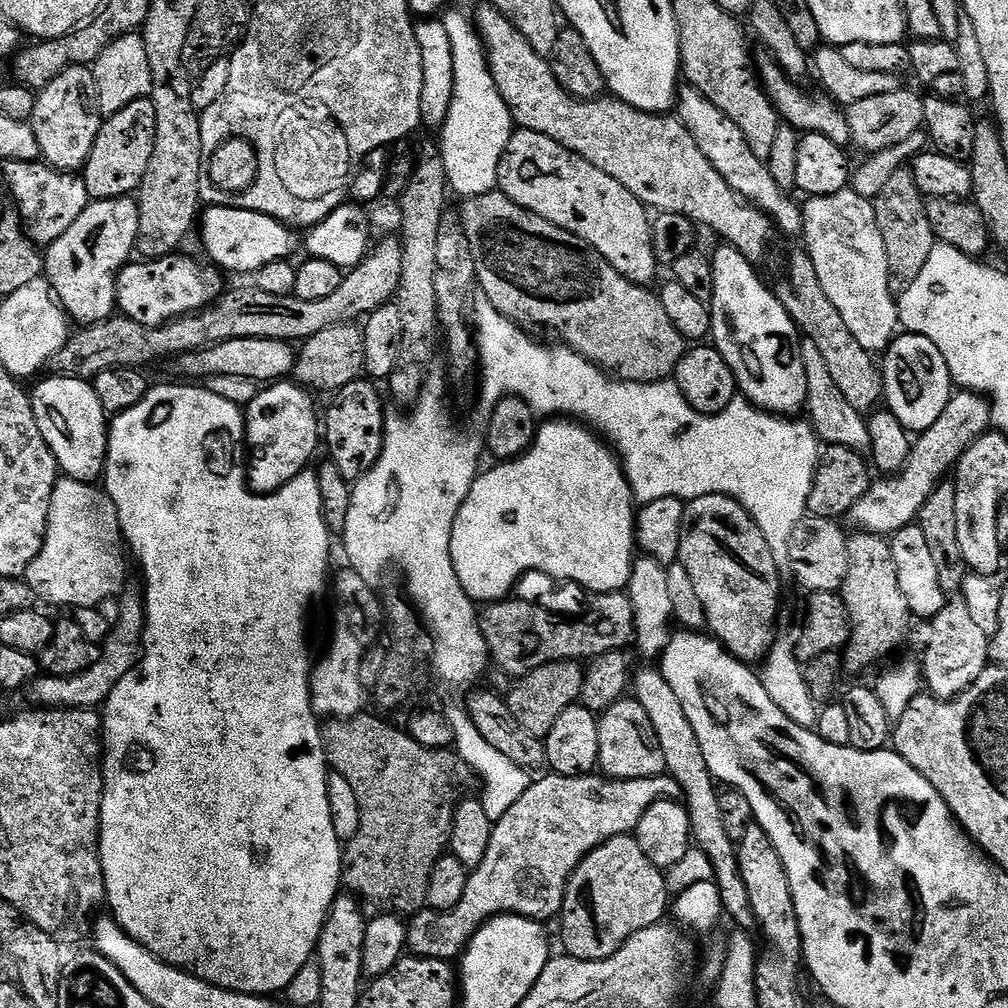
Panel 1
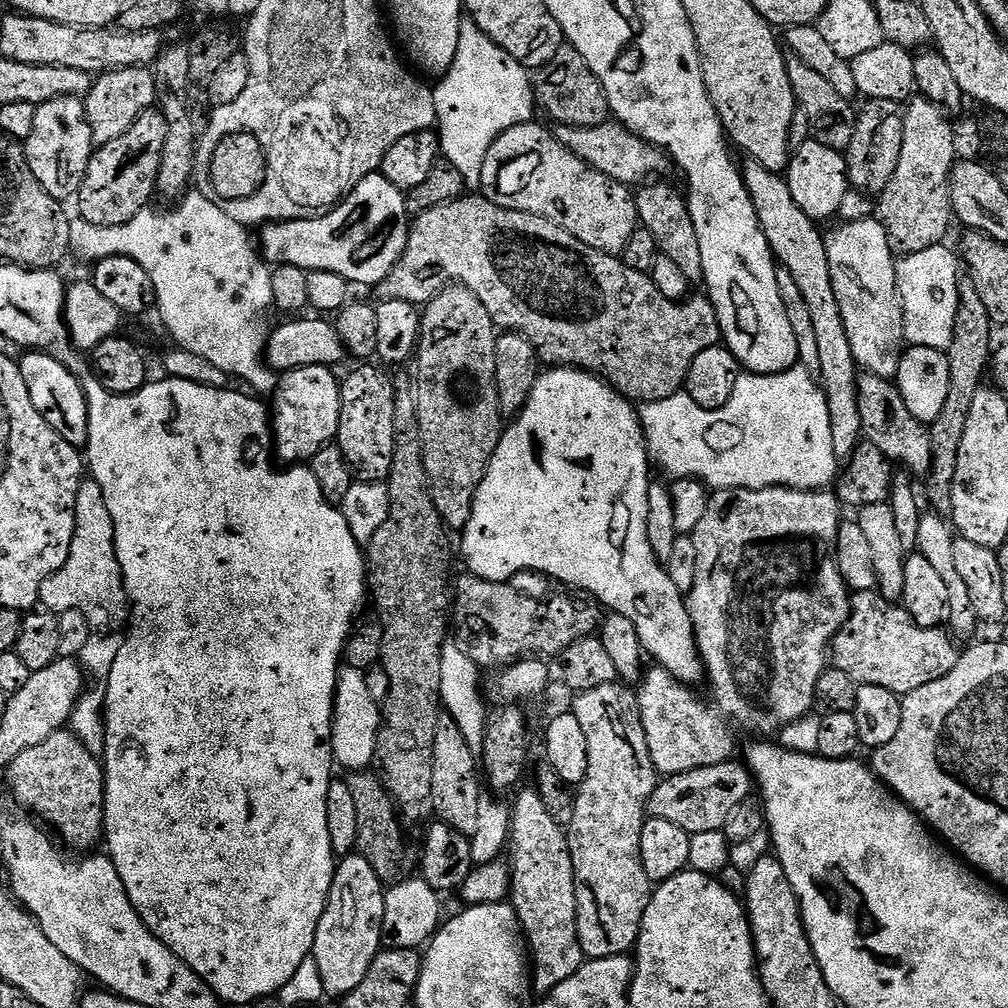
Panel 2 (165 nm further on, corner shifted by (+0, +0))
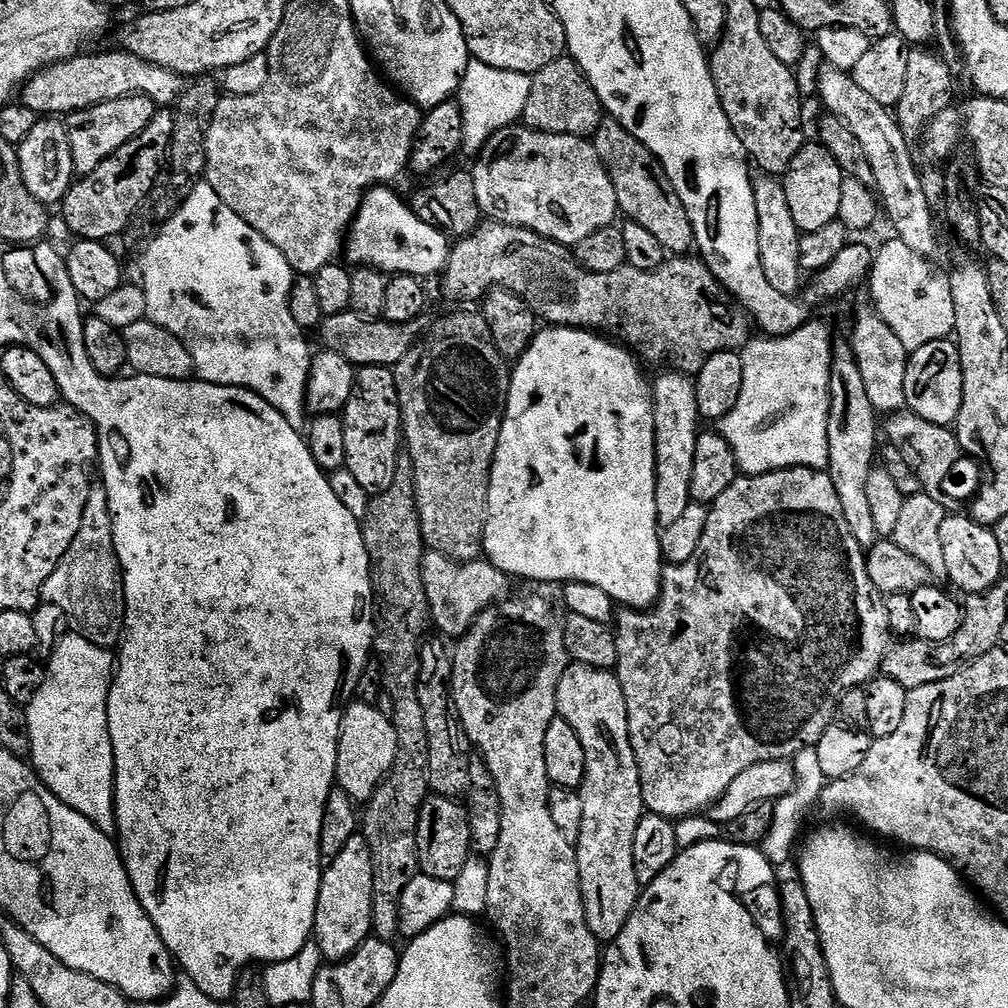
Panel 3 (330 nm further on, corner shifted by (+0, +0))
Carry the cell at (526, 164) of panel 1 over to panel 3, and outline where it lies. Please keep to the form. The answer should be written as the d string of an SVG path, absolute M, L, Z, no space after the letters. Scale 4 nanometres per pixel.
M527 126L504 128L494 134L479 153L476 168L471 169L478 206L489 221L530 230L565 246L581 244L590 234L611 228L617 223L618 209L614 182L598 158L595 143L582 136L535 132Z

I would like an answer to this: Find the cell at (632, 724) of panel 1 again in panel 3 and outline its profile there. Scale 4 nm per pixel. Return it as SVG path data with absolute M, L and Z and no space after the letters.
M572 662L558 682L556 710L559 719L574 726L574 734L578 734L582 750L586 750L586 774L583 784L578 789L582 798L584 818L582 834L579 840L575 841L574 847L588 925L597 940L611 942L618 938L618 934L622 934L642 891L638 874L634 870L634 834L638 834L638 822L646 815L646 809L642 798L638 762L634 758L634 746L630 742L626 698L622 694L622 686L615 671L587 668Z

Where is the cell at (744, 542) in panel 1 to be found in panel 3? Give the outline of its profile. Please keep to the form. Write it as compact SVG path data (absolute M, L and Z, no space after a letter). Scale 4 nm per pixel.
M783 468L777 472L767 472L761 476L737 475L733 484L710 506L708 521L706 522L706 534L702 534L702 542L690 558L690 562L681 564L668 564L664 575L660 578L660 598L655 606L644 610L624 610L615 617L614 631L618 642L618 662L614 669L622 686L622 694L626 698L626 710L628 711L628 729L630 730L630 742L634 746L634 758L638 762L638 774L642 782L642 798L644 807L651 815L664 816L673 822L681 822L687 816L696 816L699 812L707 813L712 805L717 804L724 794L730 790L730 784L738 774L744 770L750 770L758 762L770 762L771 760L792 760L803 748L815 748L817 742L826 734L826 730L832 727L840 711L840 699L853 688L864 688L868 681L873 679L881 671L884 663L884 655L888 653L890 639L888 640L888 604L883 592L874 586L874 582L868 573L868 561L865 549L861 548L858 538L850 534L850 525L846 522L846 514L842 514L842 502L838 502L838 490L834 490L834 482L828 477L827 471L818 468Z

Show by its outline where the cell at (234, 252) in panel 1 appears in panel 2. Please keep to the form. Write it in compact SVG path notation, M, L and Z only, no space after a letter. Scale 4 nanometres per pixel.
M375 172L367 175L344 200L330 211L303 220L286 220L269 224L258 236L258 244L265 260L273 265L289 264L303 268L309 272L330 272L342 274L349 283L369 284L375 286L385 280L395 268L397 261L408 248L411 235L410 216L406 208L407 197L400 188L394 186L383 173Z

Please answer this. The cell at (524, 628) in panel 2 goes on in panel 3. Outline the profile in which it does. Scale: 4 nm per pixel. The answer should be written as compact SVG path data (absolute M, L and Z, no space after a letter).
M428 550L424 553L424 585L430 620L448 636L463 637L464 633L472 627L472 623L480 617L481 612L487 611L488 608L513 595L512 584L514 584L513 577L495 568L487 559L461 562L450 560L441 552Z

